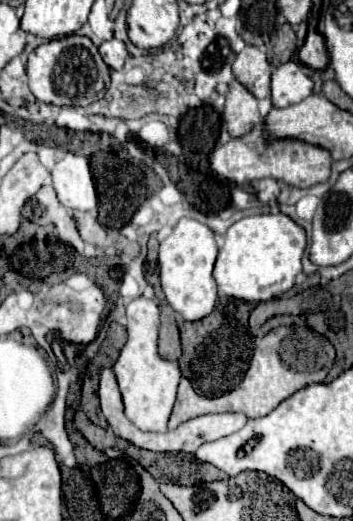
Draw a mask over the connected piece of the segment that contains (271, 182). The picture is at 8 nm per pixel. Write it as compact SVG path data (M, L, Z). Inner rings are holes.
M263 179L257 187L257 199L263 203L273 201L279 195L279 185L275 179Z

